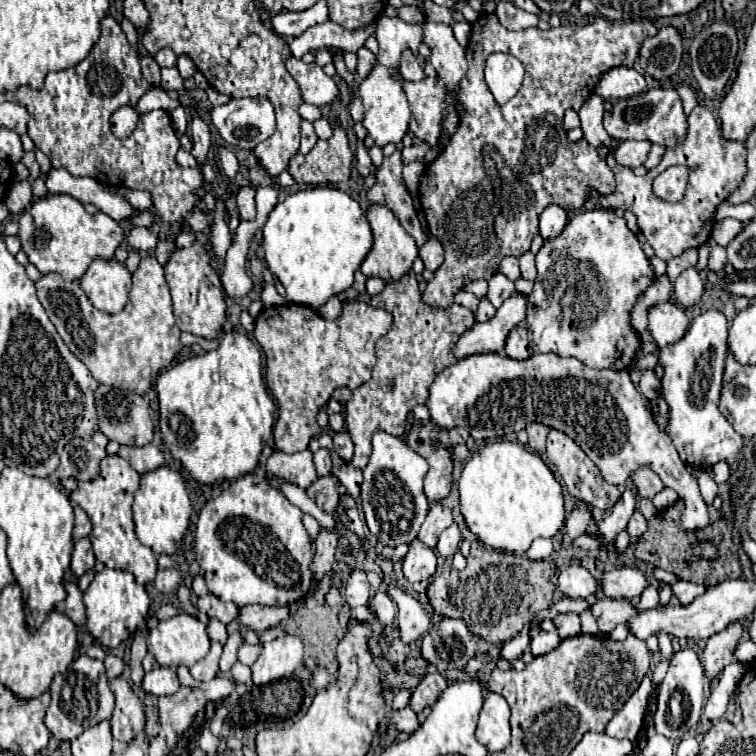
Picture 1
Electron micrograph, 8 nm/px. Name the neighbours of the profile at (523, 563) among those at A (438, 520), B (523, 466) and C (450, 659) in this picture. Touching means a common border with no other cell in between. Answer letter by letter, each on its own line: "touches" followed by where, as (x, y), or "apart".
A: apart
B: touches (498, 549)
C: touches (465, 624)

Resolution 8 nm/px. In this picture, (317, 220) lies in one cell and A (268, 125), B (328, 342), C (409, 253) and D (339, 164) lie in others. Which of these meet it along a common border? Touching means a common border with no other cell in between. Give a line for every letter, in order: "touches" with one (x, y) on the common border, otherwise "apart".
A: apart
B: touches (303, 305)
C: touches (372, 240)
D: touches (318, 185)

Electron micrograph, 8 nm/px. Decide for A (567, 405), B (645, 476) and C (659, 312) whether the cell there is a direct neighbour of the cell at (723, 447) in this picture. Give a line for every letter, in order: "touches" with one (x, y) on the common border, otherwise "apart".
A: touches (674, 446)
B: apart
C: touches (680, 339)

